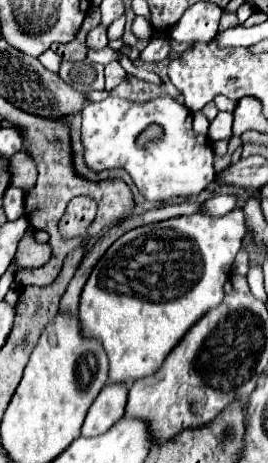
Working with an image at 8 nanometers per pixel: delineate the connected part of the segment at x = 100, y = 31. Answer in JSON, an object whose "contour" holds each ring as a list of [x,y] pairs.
{"contour":[[[97,25],[87,33],[87,45],[93,49],[103,49],[107,47],[107,29],[103,25]]]}

